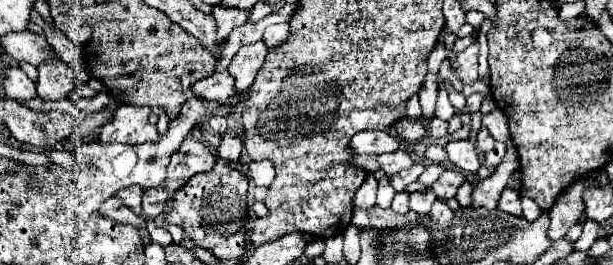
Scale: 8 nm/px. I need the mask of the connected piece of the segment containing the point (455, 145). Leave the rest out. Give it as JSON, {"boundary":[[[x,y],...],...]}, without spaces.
{"boundary":[[[455,140],[455,142],[447,142],[445,144],[447,156],[449,160],[463,172],[471,172],[475,174],[479,170],[479,160],[477,160],[477,152],[473,148],[473,144],[469,140]]]}

